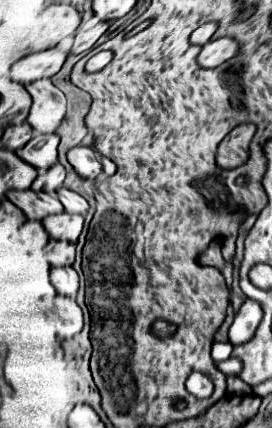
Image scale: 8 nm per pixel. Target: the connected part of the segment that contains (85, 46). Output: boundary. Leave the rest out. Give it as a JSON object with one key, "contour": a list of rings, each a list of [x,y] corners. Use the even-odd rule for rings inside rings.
{"contour":[[[99,22],[97,26],[93,26],[93,28],[85,30],[85,32],[79,32],[79,34],[75,36],[75,40],[73,40],[73,46],[71,46],[69,54],[81,54],[81,52],[91,50],[93,44],[97,42],[97,38],[99,38],[107,28],[109,28],[107,22]]]}

